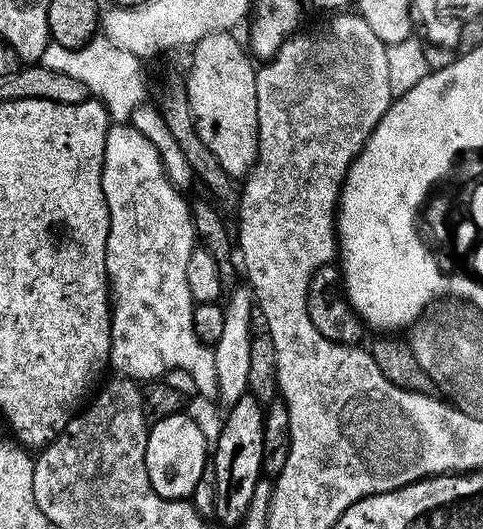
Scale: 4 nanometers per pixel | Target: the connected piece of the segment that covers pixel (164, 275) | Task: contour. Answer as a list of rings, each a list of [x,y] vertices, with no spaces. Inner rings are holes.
[[[112,123],[108,126],[106,135],[106,147],[104,148],[104,166],[102,167],[102,191],[106,195],[108,204],[108,238],[106,239],[106,271],[108,272],[108,288],[110,290],[110,336],[108,339],[108,365],[116,368],[115,372],[122,377],[131,377],[137,383],[148,383],[153,379],[160,379],[171,369],[188,371],[197,384],[197,394],[200,397],[208,397],[217,392],[214,353],[211,348],[195,333],[192,322],[192,310],[194,302],[190,295],[190,283],[186,283],[186,263],[190,263],[190,255],[198,247],[195,225],[192,222],[191,204],[189,198],[184,198],[176,190],[177,182],[168,176],[168,170],[164,167],[164,161],[160,158],[160,152],[142,135],[142,131],[135,129],[131,123]]]

